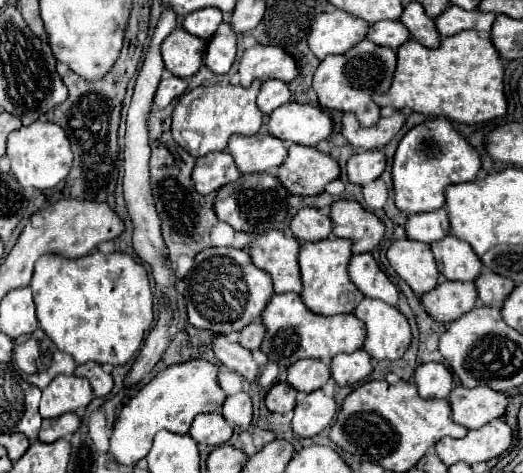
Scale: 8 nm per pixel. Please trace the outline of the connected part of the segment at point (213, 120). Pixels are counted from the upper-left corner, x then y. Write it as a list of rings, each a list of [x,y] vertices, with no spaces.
[[[254,80],[250,88],[242,86],[198,86],[184,96],[174,106],[172,112],[172,138],[194,158],[200,158],[214,150],[224,150],[232,134],[252,136],[262,126],[262,112],[256,106],[256,96],[262,82]]]

